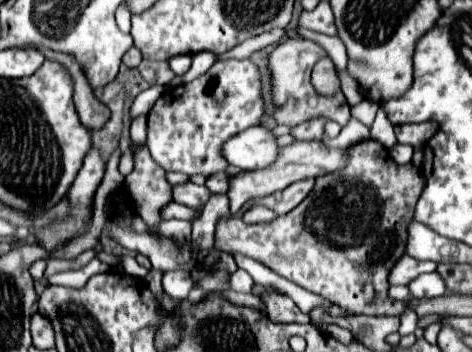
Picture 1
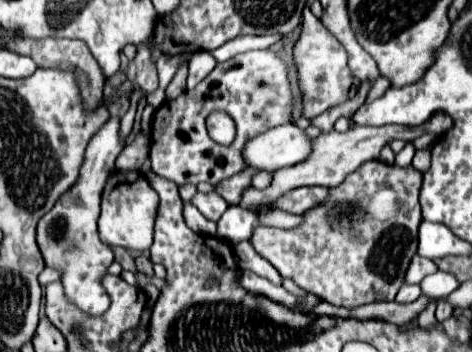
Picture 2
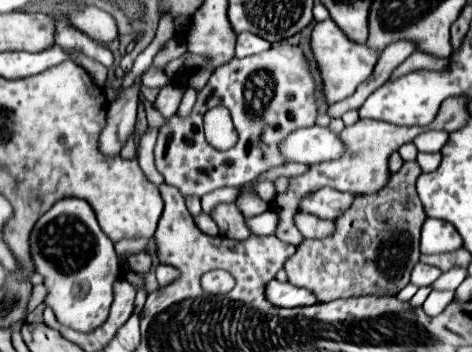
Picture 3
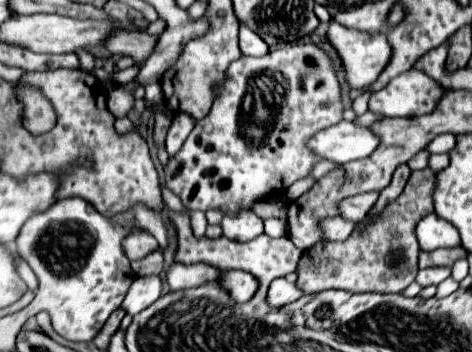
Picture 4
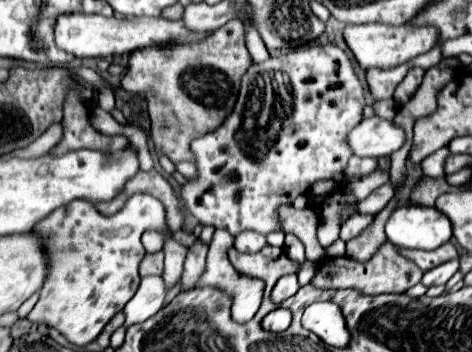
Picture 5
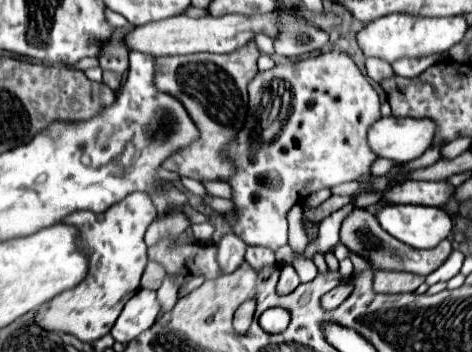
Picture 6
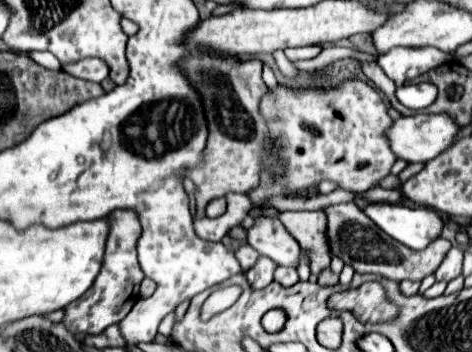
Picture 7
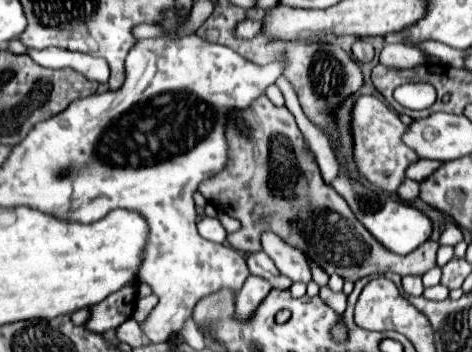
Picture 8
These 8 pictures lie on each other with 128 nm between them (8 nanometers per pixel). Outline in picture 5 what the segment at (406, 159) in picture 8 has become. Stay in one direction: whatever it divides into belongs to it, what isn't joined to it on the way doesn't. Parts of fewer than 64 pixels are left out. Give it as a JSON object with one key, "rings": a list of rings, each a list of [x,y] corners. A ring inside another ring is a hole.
{"rings":[[[302,46],[262,64],[252,64],[242,78],[234,112],[218,130],[194,140],[190,146],[196,156],[198,180],[182,186],[180,198],[186,210],[194,214],[200,224],[224,228],[232,236],[246,230],[264,236],[282,232],[278,216],[282,206],[292,206],[294,198],[310,192],[314,182],[332,180],[338,174],[344,174],[346,164],[352,158],[348,132],[364,120],[364,108],[366,90],[358,80],[350,58],[338,46]],[[258,98],[270,98],[266,100],[270,104],[258,104]]]}

